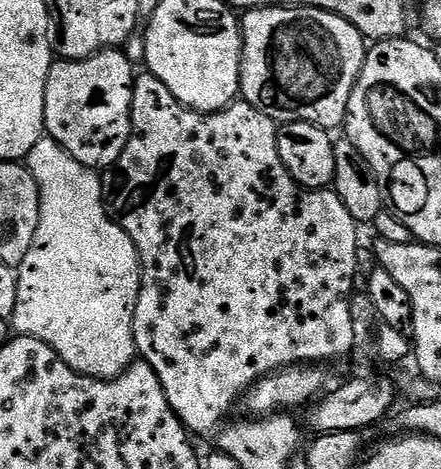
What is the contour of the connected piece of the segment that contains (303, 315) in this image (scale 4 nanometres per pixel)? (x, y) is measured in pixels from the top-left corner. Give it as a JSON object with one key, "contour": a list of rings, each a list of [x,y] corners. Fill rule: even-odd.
{"contour":[[[142,71],[134,78],[134,94],[132,95],[132,115],[130,116],[130,138],[122,152],[122,160],[120,162],[120,170],[126,176],[126,182],[122,185],[122,194],[119,195],[118,213],[116,212],[116,220],[121,225],[122,230],[130,236],[132,243],[138,252],[138,261],[142,264],[142,286],[140,287],[140,295],[136,303],[136,311],[134,312],[134,348],[137,356],[141,360],[147,361],[152,367],[152,371],[156,371],[156,375],[160,379],[160,383],[164,387],[164,395],[168,399],[168,403],[172,407],[172,411],[180,418],[182,424],[186,426],[191,434],[197,433],[214,433],[218,429],[218,424],[225,419],[230,413],[230,408],[234,404],[239,404],[240,398],[245,394],[247,389],[251,389],[261,377],[266,377],[269,373],[277,373],[280,369],[286,369],[289,365],[304,365],[307,363],[327,363],[326,361],[334,361],[337,357],[346,357],[354,349],[354,309],[350,306],[350,296],[354,293],[354,280],[358,277],[358,229],[359,222],[352,219],[352,215],[348,215],[348,207],[344,207],[344,203],[339,199],[338,194],[333,191],[303,191],[292,179],[292,175],[284,167],[284,163],[280,159],[280,151],[278,150],[278,125],[268,115],[264,115],[264,111],[260,111],[256,107],[252,107],[241,99],[229,105],[226,109],[221,109],[215,113],[197,113],[194,109],[190,109],[187,105],[181,105],[176,99],[176,95],[172,95],[172,91],[168,91],[168,87],[164,87],[164,83],[160,83],[160,79],[156,79],[149,71]]]}

